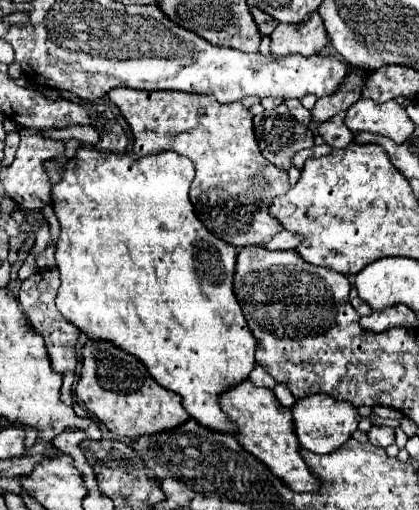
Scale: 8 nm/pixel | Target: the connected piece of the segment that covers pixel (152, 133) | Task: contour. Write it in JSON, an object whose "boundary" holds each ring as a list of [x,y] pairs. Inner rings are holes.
{"boundary":[[[130,87],[112,89],[108,97],[120,109],[134,133],[134,153],[150,155],[170,149],[180,155],[186,155],[194,163],[196,177],[190,189],[190,201],[196,209],[198,219],[206,225],[208,231],[212,231],[234,247],[246,247],[252,243],[256,245],[270,241],[282,229],[280,223],[268,213],[268,207],[272,205],[272,199],[276,195],[286,193],[290,189],[288,173],[278,169],[276,165],[270,165],[270,161],[266,161],[266,157],[258,149],[252,123],[254,115],[248,107],[244,107],[240,101],[218,103],[210,95],[192,95],[180,91],[134,91]]]}

